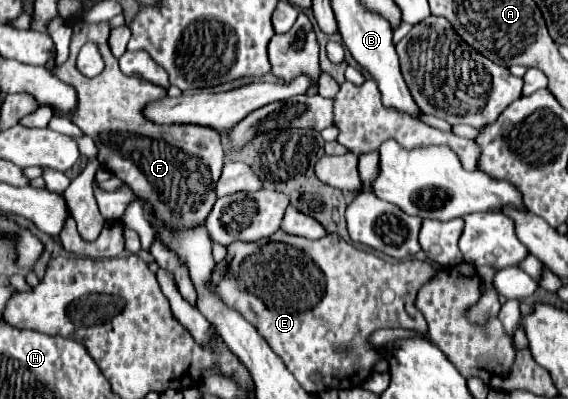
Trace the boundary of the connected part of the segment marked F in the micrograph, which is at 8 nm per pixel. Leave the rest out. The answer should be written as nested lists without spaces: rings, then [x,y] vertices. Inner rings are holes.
[[[76,19],[72,23],[72,29],[74,33],[70,41],[70,57],[64,65],[54,69],[54,75],[78,91],[78,111],[70,115],[70,119],[84,131],[84,135],[94,139],[98,147],[98,161],[102,163],[102,167],[106,167],[124,183],[128,183],[138,199],[146,199],[146,203],[150,203],[152,207],[152,217],[156,217],[170,231],[184,231],[184,229],[204,225],[216,203],[216,181],[220,179],[220,171],[224,165],[224,149],[220,143],[220,133],[204,125],[158,125],[146,119],[144,107],[148,103],[164,99],[166,89],[150,81],[144,81],[142,77],[128,77],[120,71],[118,59],[114,59],[114,55],[108,49],[108,33],[110,33],[108,23],[90,25],[90,23],[84,23],[82,19]],[[86,41],[96,43],[104,59],[104,71],[92,79],[84,77],[76,69],[78,51],[82,45],[86,45]]]

